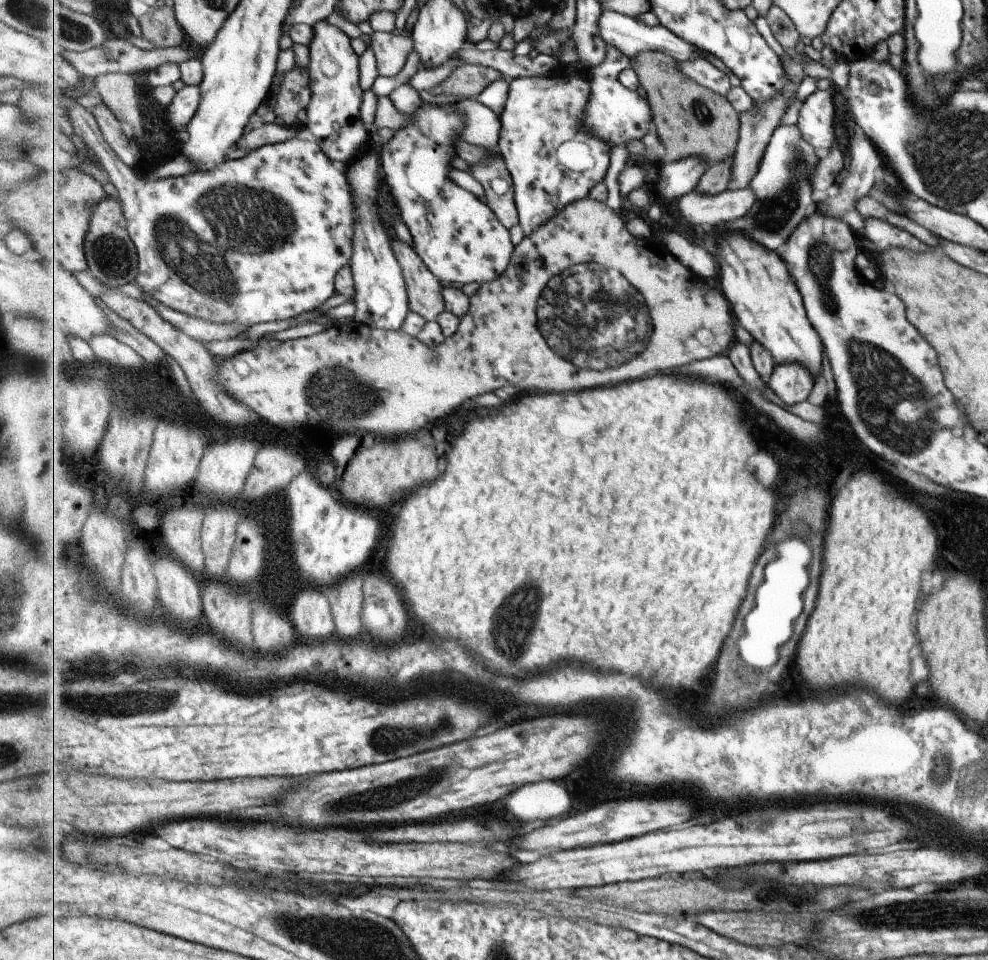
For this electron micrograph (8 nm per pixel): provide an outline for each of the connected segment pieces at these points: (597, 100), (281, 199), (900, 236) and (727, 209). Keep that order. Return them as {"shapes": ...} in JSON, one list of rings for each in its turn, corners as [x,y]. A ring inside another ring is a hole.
{"shapes":[[[[608,44],[605,62],[601,62],[601,66],[593,68],[589,74],[593,96],[585,106],[585,118],[581,120],[581,124],[587,132],[595,134],[597,138],[603,138],[611,147],[631,140],[642,140],[645,132],[649,132],[651,128],[651,120],[654,120],[653,109],[647,102],[648,99],[643,96],[640,98],[635,90],[629,90],[619,82],[619,74],[630,67],[632,59],[625,56],[623,50],[617,50],[615,46]]],[[[31,84],[21,85],[21,87],[23,92],[33,98],[44,100],[43,108],[45,110],[66,113],[71,118],[75,137],[81,136],[83,138],[86,148],[91,152],[91,158],[96,161],[100,168],[106,171],[109,181],[116,187],[119,197],[123,201],[124,212],[128,220],[128,232],[131,238],[135,240],[135,246],[139,251],[139,276],[136,278],[135,283],[143,292],[151,294],[153,298],[157,298],[161,304],[173,308],[175,312],[183,312],[183,314],[187,314],[191,318],[201,318],[201,320],[207,320],[207,322],[214,322],[215,324],[239,323],[241,326],[247,326],[248,329],[263,323],[283,321],[300,316],[308,311],[318,309],[327,300],[333,298],[336,293],[337,274],[343,266],[350,266],[353,257],[353,232],[355,232],[353,188],[351,188],[351,181],[344,166],[338,165],[331,160],[323,152],[319,142],[311,136],[297,136],[291,140],[285,140],[285,142],[262,146],[249,151],[245,158],[227,160],[225,164],[221,164],[223,170],[215,170],[217,174],[189,174],[189,176],[181,176],[181,178],[173,178],[173,180],[169,180],[169,178],[167,180],[143,180],[143,177],[139,176],[132,168],[129,168],[117,156],[115,150],[109,146],[109,142],[103,136],[98,119],[91,109],[79,102],[78,97],[60,87]]],[[[875,218],[863,219],[863,230],[861,234],[875,244],[877,250],[885,250],[885,248],[909,248],[909,250],[931,250],[931,246],[921,244],[917,238],[913,238],[911,234],[907,234],[906,230],[899,230],[891,224],[887,224],[885,220],[875,220]]],[[[730,189],[715,196],[699,194],[696,190],[685,194],[677,202],[677,212],[692,225],[701,226],[705,232],[718,224],[745,218],[755,206],[755,189]]]]}

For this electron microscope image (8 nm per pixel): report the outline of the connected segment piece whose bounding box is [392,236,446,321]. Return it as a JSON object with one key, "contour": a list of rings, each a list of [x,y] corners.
{"contour":[[[397,236],[392,237],[392,245],[406,278],[412,310],[428,321],[437,320],[438,316],[446,311],[446,302],[443,298],[445,285],[417,254],[413,245],[407,245]]]}

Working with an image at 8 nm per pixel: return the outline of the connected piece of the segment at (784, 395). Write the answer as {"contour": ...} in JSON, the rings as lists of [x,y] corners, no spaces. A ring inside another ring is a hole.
{"contour":[[[799,362],[777,363],[767,383],[785,404],[795,406],[809,398],[813,386],[813,374]]]}

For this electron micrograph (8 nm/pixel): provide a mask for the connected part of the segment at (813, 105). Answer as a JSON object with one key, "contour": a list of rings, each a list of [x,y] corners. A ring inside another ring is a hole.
{"contour":[[[813,89],[803,102],[797,126],[813,148],[831,148],[834,143],[833,132],[833,93],[834,89]]]}

